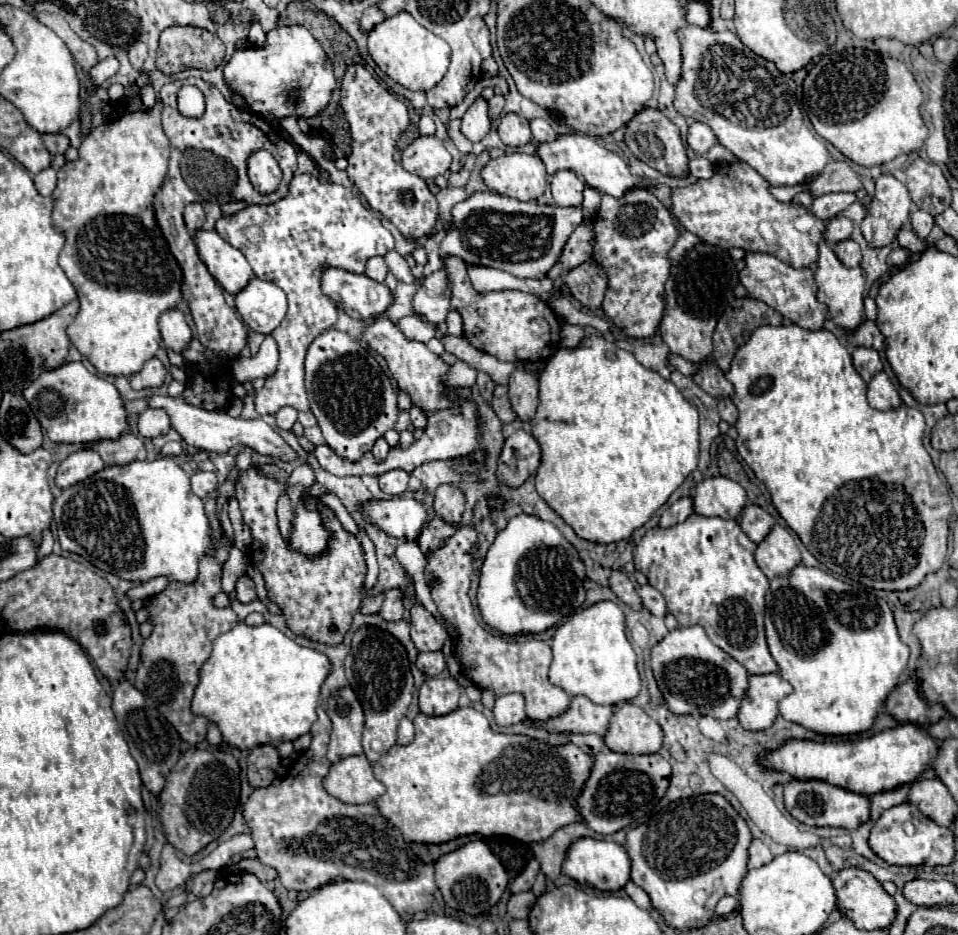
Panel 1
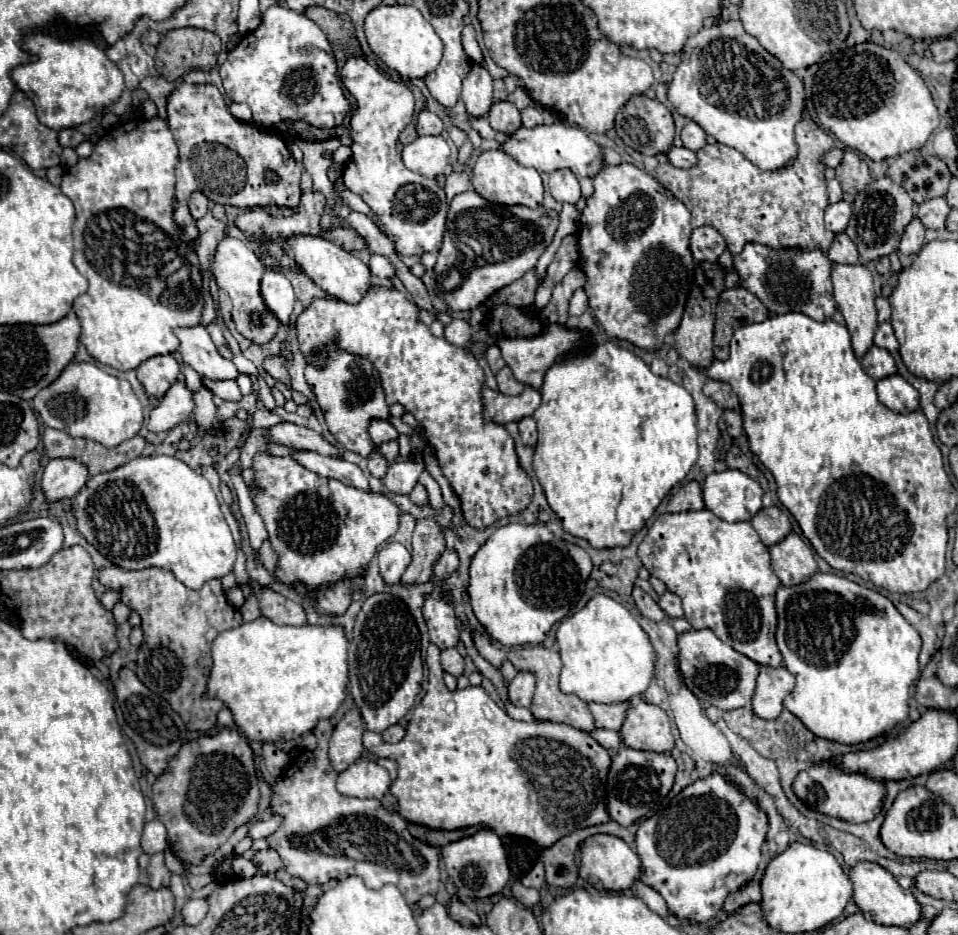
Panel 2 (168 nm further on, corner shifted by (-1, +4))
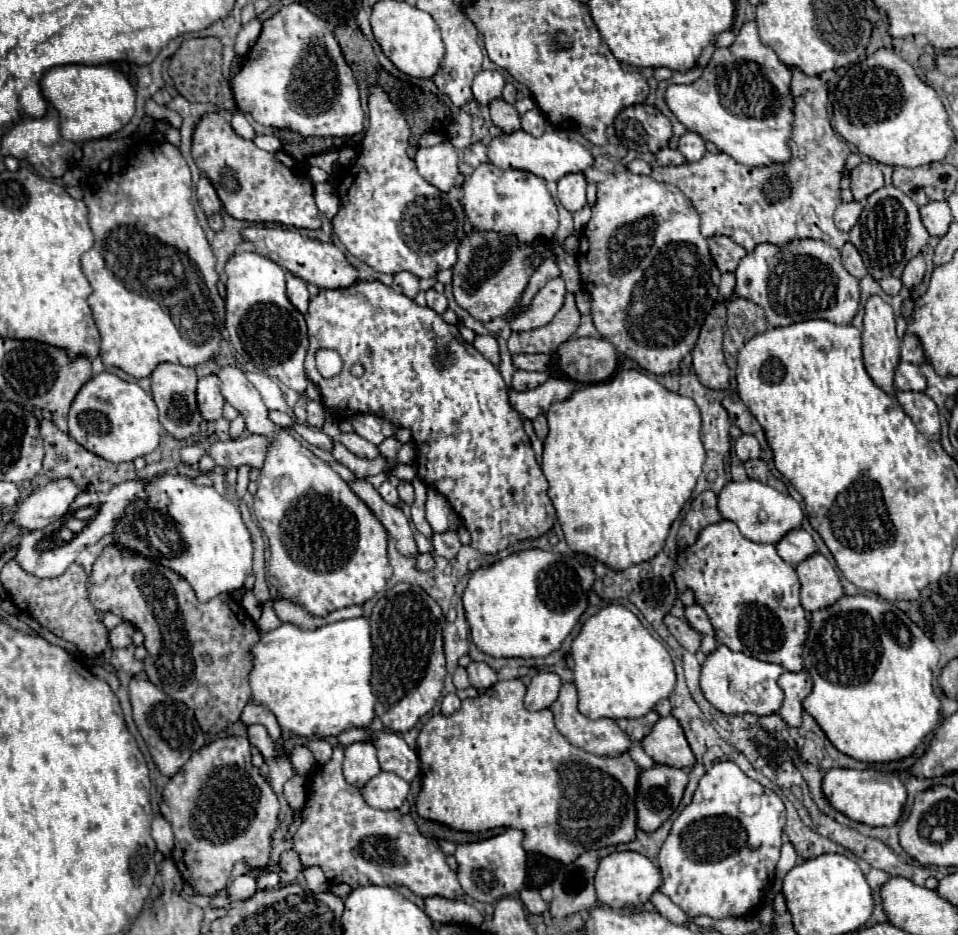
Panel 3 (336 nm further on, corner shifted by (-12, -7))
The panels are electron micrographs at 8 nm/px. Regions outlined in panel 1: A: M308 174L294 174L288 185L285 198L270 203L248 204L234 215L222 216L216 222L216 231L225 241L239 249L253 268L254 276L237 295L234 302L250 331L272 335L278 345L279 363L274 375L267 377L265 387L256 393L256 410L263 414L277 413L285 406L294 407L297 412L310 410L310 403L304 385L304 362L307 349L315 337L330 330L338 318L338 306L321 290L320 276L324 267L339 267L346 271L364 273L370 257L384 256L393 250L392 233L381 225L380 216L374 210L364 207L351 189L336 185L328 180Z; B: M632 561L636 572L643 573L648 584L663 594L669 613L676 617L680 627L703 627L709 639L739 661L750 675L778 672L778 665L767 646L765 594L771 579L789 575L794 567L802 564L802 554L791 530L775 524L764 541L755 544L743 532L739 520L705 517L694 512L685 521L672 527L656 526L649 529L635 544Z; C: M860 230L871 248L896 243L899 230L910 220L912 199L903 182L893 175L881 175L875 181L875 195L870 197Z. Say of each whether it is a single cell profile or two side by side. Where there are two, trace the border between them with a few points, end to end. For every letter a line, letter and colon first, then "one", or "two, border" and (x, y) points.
A: two, border (254, 276), (274, 282), (286, 296), (286, 312), (280, 323), (269, 333)
B: two, border (757, 544), (754, 560), (758, 568), (770, 579)
C: one

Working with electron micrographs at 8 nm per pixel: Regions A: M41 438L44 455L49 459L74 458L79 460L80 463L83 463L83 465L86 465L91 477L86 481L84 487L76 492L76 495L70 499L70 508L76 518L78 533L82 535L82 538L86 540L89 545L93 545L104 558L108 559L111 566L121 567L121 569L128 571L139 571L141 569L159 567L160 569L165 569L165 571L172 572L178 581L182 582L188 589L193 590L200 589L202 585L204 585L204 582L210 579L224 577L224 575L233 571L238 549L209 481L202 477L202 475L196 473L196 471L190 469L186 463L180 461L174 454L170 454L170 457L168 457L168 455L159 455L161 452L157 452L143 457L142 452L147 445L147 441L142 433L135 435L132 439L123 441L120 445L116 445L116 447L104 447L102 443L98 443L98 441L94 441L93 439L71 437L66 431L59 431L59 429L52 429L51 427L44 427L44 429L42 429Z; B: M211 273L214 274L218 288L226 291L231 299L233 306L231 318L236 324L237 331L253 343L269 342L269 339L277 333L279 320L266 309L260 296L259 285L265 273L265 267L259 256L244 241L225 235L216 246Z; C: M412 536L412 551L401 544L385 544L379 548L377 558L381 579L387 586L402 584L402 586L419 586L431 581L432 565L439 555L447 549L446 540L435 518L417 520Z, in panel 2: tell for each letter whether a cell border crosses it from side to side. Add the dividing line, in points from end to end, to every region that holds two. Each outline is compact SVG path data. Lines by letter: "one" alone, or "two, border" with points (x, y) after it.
A: two, border (141, 456), (136, 456), (115, 468), (104, 470), (91, 476)
B: one
C: two, border (410, 551), (411, 560), (400, 576), (399, 582)

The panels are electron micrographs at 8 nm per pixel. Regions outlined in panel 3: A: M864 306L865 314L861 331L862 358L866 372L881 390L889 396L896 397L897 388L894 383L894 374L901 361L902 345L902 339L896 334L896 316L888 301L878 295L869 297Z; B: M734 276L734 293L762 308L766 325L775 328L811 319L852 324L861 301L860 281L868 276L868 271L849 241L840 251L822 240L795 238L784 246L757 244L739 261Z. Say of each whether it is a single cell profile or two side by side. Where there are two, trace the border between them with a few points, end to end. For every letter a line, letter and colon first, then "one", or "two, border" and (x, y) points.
A: one
B: two, border (840, 251), (842, 265), (860, 280)

